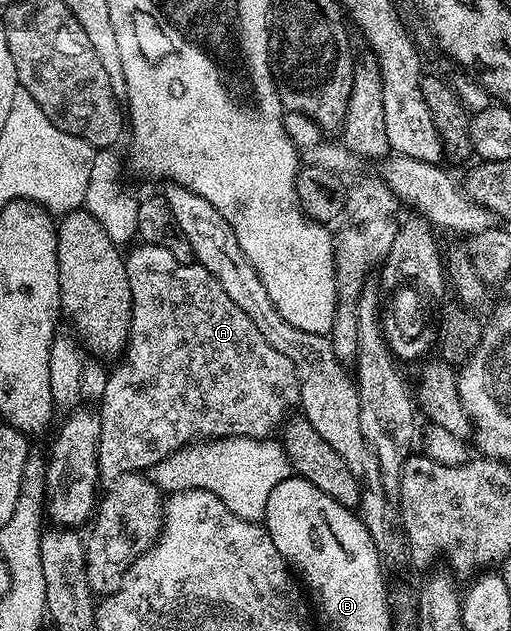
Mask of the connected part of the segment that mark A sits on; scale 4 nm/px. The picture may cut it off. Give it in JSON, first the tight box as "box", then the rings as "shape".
{"box":[98,244,302,479],"shape":[[[139,244],[139,249],[132,253],[125,254],[126,270],[128,271],[128,283],[132,287],[132,323],[130,324],[130,342],[127,343],[124,352],[121,354],[122,363],[107,376],[106,391],[100,398],[100,416],[102,419],[102,430],[100,431],[100,443],[98,444],[98,467],[103,478],[117,479],[123,477],[125,473],[137,473],[160,463],[165,457],[170,457],[178,449],[191,444],[199,439],[213,439],[216,437],[260,437],[269,438],[281,430],[284,422],[291,416],[290,408],[299,404],[302,387],[298,382],[298,368],[289,361],[228,299],[228,291],[220,287],[220,283],[214,278],[214,275],[202,265],[181,261],[159,245]]]}

